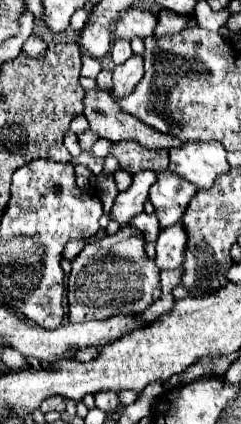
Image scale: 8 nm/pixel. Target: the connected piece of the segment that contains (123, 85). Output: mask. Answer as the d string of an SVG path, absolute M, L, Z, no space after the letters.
M132 55L126 63L114 67L114 95L124 97L132 93L132 89L138 85L138 81L144 75L144 57L142 55Z

